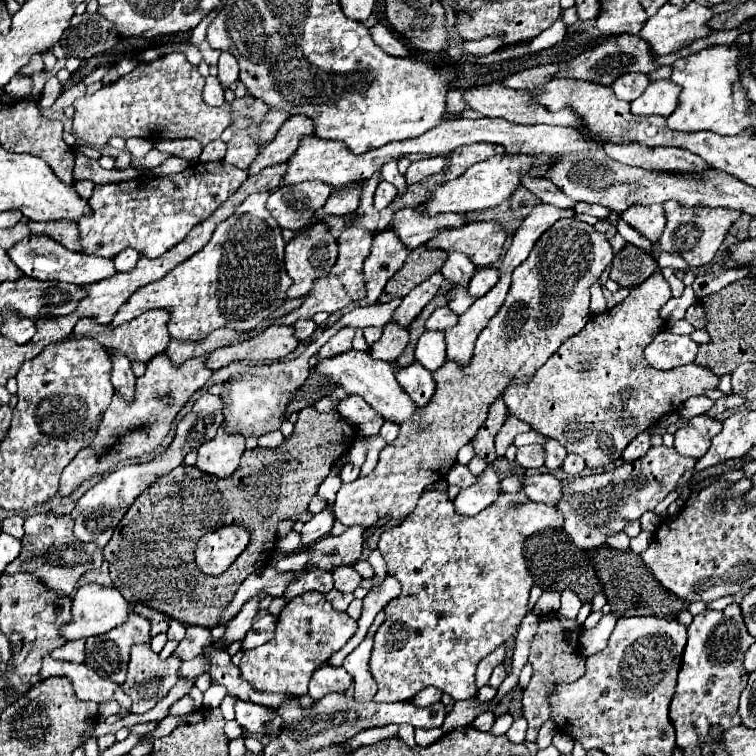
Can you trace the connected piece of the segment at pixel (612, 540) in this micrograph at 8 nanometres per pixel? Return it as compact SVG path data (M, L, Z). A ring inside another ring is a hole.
M620 532L620 534L608 538L608 546L616 548L616 550L628 550L630 548L630 538L626 536L626 532Z

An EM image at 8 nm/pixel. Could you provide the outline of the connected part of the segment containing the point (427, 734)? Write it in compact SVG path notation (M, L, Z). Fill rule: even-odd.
M422 728L422 730L416 730L416 744L418 746L430 746L436 740L440 740L442 734L444 734L442 728L430 728L430 730Z

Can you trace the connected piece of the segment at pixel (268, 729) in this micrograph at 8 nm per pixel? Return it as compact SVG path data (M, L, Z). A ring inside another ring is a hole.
M238 700L236 702L236 722L248 730L248 732L258 732L262 736L276 736L282 728L282 720L274 708L266 708L260 704L248 704Z

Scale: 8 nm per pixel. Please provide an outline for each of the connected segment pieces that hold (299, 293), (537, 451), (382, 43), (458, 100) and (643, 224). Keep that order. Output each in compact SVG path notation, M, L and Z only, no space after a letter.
M320 220L320 224L312 224L308 226L304 232L298 232L288 244L286 244L286 272L288 276L294 280L294 284L290 286L290 290L286 292L288 298L302 298L310 292L312 282L320 276L326 276L332 268L332 264L336 262L338 256L338 246L336 246L336 238L330 232L330 228Z
M540 444L518 448L518 452L516 452L516 464L522 466L522 468L526 468L526 470L528 468L540 468L544 464L544 456L542 456Z
M374 24L370 28L370 36L376 42L376 46L380 46L386 54L390 54L390 56L408 56L406 44L400 42L398 36L392 30L388 30L384 24Z
M450 90L446 96L446 116L458 116L466 108L462 100L462 90Z
M632 204L624 214L624 220L636 228L640 234L644 234L650 242L660 240L664 228L666 228L666 216L662 210L662 204Z

